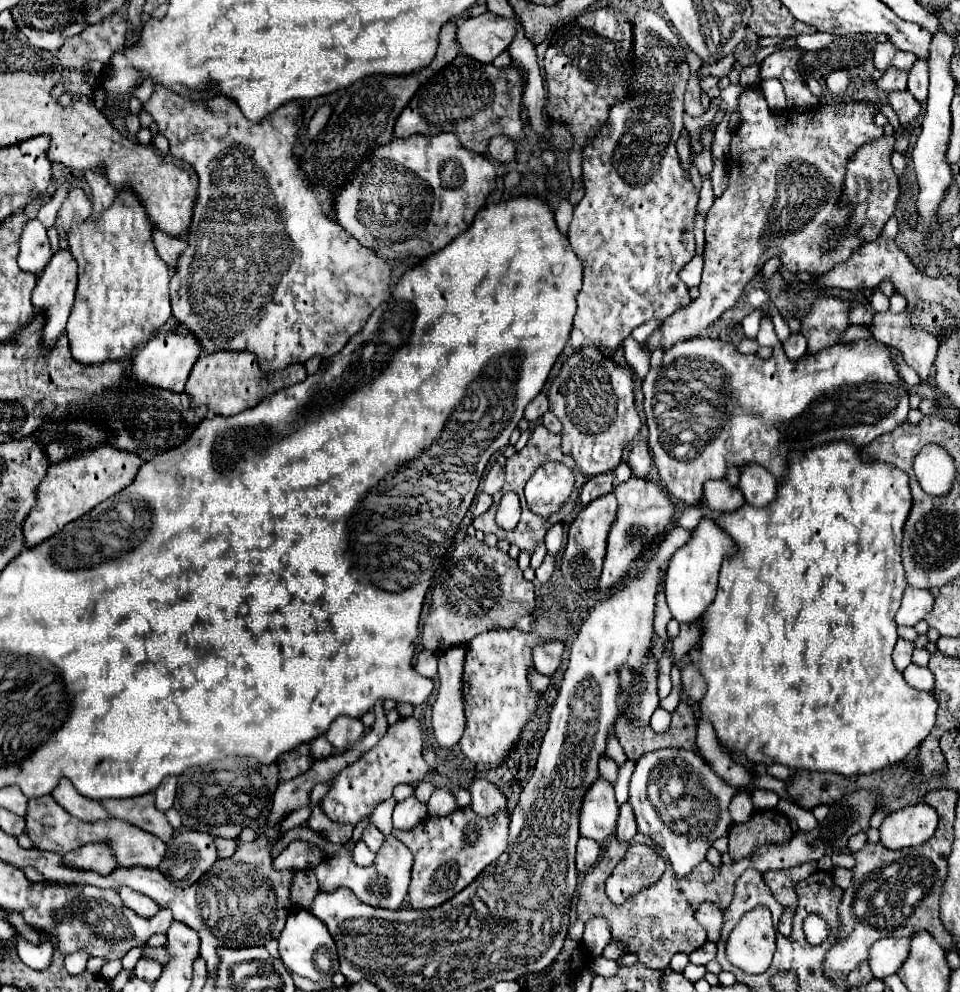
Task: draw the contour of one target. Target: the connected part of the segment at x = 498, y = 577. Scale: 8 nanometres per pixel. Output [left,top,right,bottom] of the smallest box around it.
[422,535,534,651]

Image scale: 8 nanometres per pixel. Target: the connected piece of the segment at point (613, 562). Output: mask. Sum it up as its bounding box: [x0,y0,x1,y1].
[598,479,676,591]

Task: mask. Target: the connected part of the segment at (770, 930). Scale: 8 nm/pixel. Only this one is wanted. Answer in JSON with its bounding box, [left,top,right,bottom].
[728,907,774,973]

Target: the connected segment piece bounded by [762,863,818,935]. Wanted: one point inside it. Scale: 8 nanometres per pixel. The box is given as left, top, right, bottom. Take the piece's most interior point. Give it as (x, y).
(781, 883)

